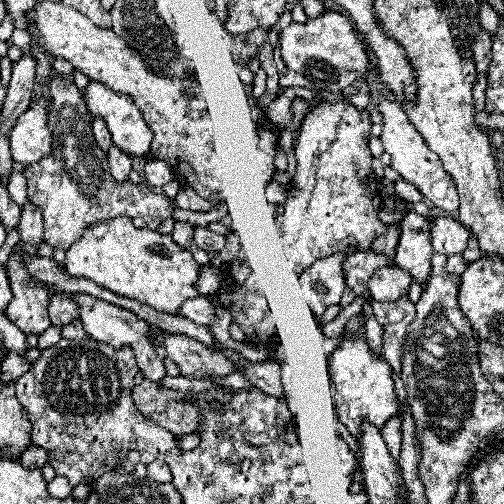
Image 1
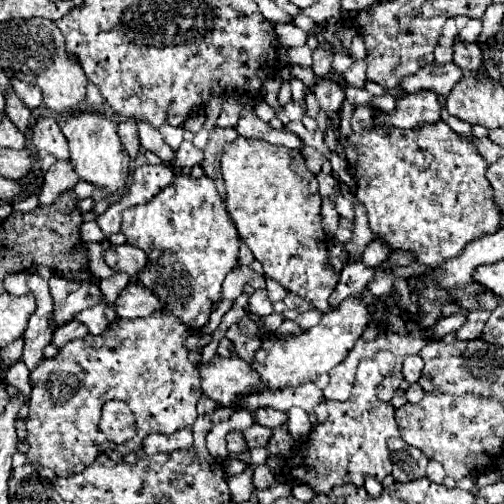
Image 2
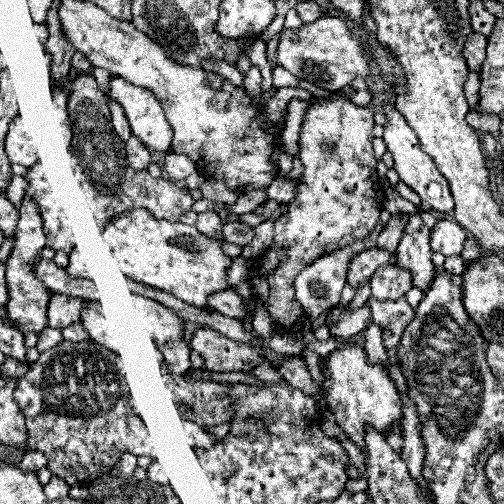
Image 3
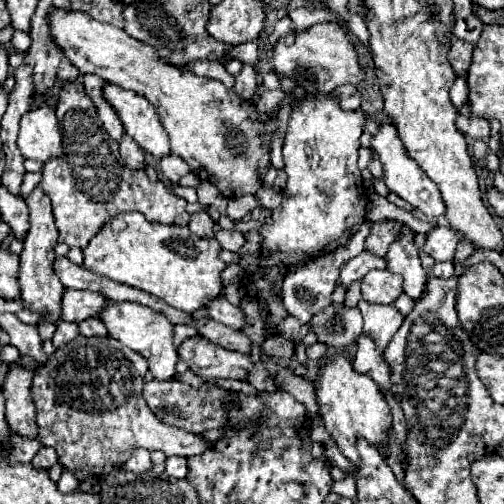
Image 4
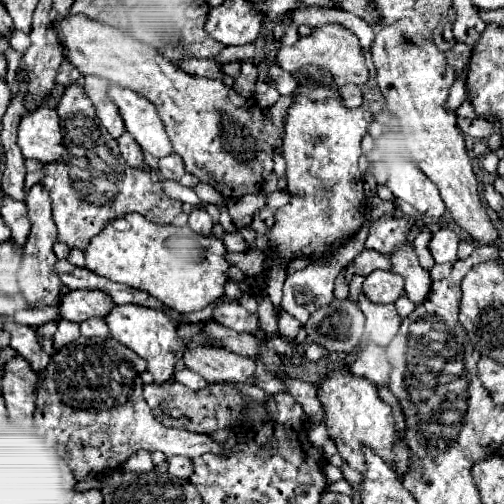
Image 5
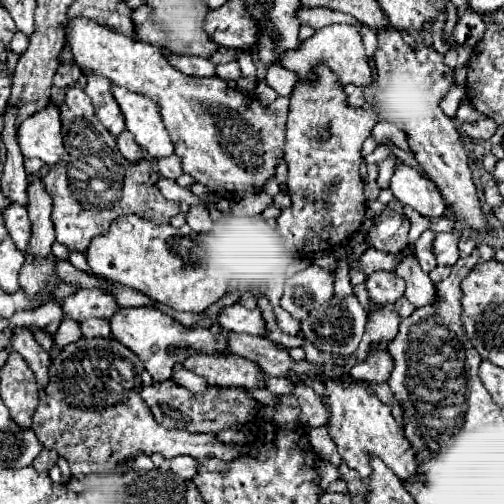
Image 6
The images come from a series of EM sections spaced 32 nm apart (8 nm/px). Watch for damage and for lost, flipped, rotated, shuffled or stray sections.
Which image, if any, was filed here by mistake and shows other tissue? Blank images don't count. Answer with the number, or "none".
2

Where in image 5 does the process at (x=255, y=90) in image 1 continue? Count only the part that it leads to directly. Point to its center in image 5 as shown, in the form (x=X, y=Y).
(x=246, y=85)

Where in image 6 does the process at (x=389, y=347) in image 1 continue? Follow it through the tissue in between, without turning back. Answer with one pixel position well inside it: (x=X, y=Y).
(x=383, y=324)

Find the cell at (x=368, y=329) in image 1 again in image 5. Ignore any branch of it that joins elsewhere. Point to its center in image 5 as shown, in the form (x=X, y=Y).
(x=372, y=363)

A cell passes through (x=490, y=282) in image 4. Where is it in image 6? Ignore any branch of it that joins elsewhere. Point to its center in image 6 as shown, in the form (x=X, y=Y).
(x=500, y=319)

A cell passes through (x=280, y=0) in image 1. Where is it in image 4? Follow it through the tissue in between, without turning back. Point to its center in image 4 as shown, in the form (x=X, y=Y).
(x=240, y=18)

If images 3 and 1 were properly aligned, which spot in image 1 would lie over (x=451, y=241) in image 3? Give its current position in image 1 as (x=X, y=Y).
(x=454, y=241)

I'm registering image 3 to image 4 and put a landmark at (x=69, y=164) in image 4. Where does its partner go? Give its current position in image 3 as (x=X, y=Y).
(x=79, y=160)

